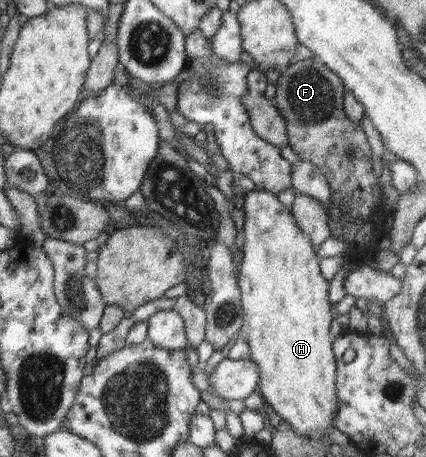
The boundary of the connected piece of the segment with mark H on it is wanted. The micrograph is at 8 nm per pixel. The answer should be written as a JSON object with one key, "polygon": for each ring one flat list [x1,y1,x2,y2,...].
{"polygon":[[254,190,245,193,243,200,243,210,238,215,239,224,243,225,244,244,240,250,240,271,238,272,238,286,241,290,241,307,243,308,243,325,240,336,245,340,250,348,249,359,258,366,258,386,263,400,286,421,297,435,312,435,317,439,328,437,327,426,333,426,333,420,338,412,338,395,336,395,336,359,332,349,333,336,330,334,332,324,332,304,328,299,329,281,321,275,321,268,318,265,318,254,313,249,308,235,295,223,291,209,286,208,277,195,271,192]]}

